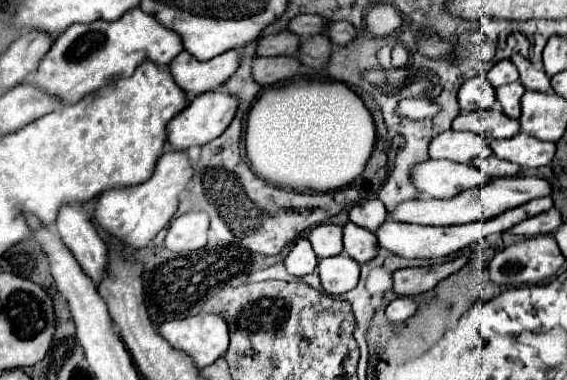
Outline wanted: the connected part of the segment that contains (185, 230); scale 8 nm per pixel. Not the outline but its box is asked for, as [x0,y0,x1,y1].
[165,212,209,252]

